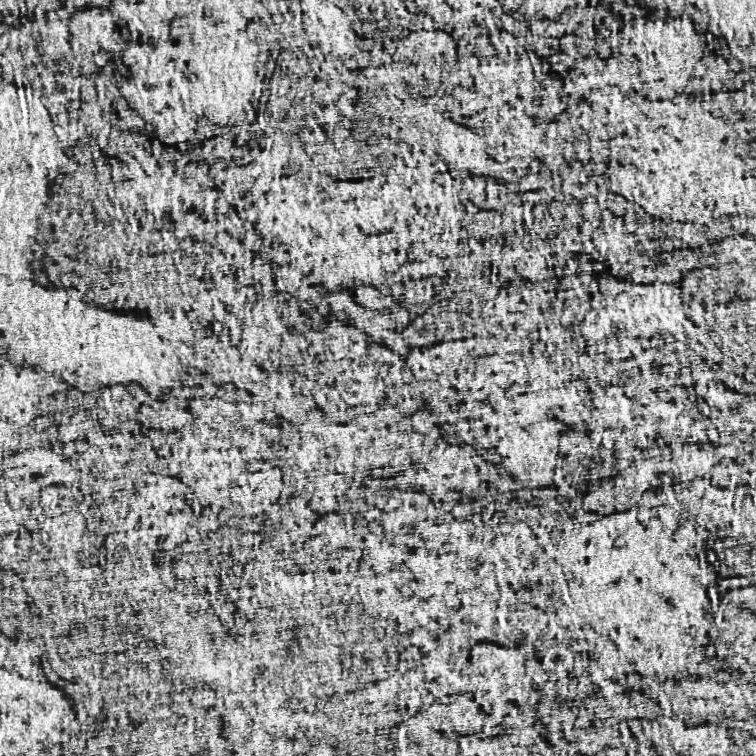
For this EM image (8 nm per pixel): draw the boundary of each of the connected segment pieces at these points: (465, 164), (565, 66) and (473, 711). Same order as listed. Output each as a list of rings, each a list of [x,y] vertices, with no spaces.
[[[444,123],[438,135],[438,145],[440,145],[440,153],[444,155],[444,159],[458,171],[468,173],[472,177],[484,177],[484,179],[494,179],[494,181],[504,181],[504,183],[518,183],[526,177],[526,169],[520,167],[518,161],[508,161],[508,163],[498,163],[492,157],[488,157],[486,149],[484,149],[484,141],[472,131],[466,129],[462,125],[456,123]]]
[[[558,51],[558,53],[554,53],[552,57],[548,57],[548,61],[550,61],[552,71],[558,73],[558,75],[562,75],[562,77],[564,77],[564,75],[574,67],[574,63],[576,63],[576,59],[570,57],[566,51]]]
[[[448,695],[442,697],[442,701],[430,703],[426,709],[426,719],[438,733],[474,735],[484,723],[484,713],[470,697]]]

